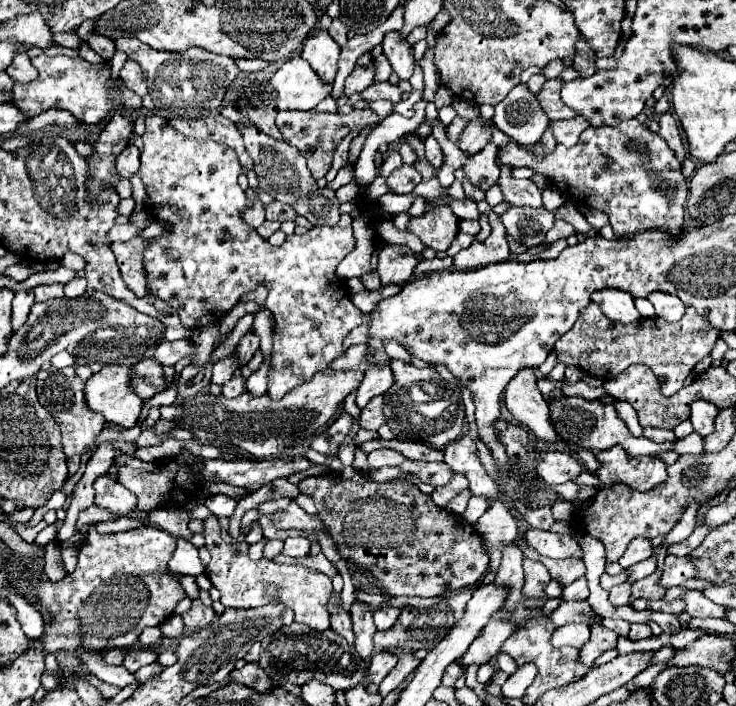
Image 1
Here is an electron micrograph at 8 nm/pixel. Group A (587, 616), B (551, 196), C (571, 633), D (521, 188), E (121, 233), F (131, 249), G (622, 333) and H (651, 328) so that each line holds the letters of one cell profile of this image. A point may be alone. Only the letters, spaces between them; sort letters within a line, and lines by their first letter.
A
B
C
D
E
F
G H

